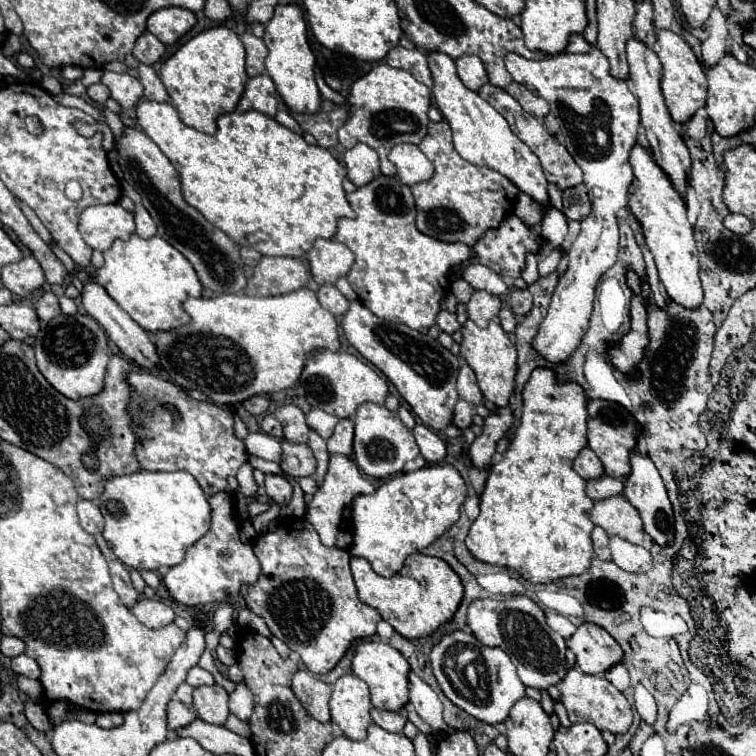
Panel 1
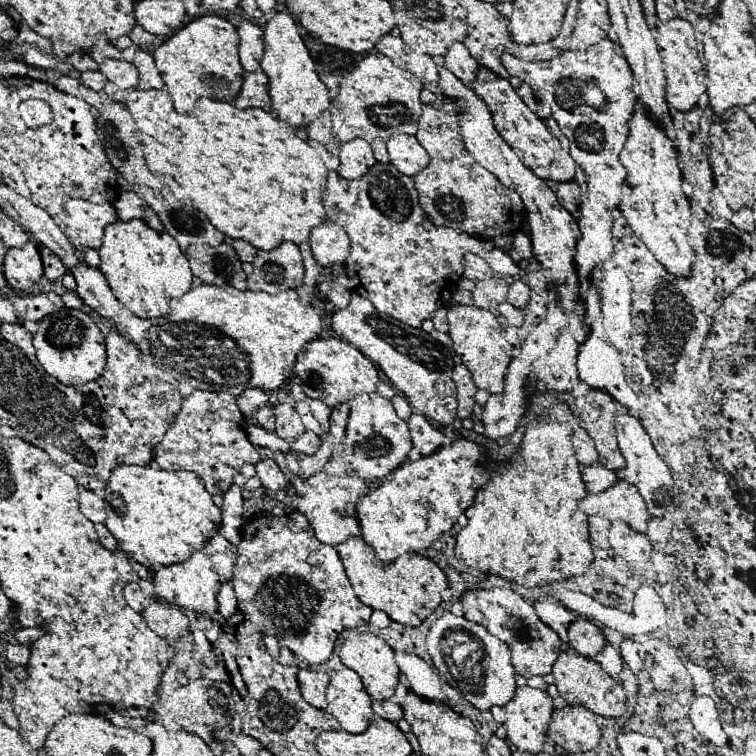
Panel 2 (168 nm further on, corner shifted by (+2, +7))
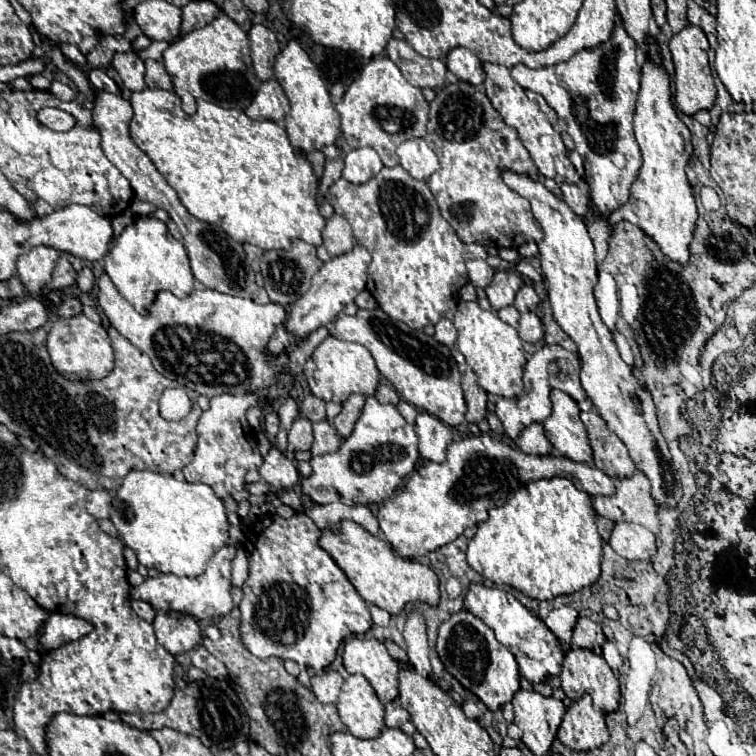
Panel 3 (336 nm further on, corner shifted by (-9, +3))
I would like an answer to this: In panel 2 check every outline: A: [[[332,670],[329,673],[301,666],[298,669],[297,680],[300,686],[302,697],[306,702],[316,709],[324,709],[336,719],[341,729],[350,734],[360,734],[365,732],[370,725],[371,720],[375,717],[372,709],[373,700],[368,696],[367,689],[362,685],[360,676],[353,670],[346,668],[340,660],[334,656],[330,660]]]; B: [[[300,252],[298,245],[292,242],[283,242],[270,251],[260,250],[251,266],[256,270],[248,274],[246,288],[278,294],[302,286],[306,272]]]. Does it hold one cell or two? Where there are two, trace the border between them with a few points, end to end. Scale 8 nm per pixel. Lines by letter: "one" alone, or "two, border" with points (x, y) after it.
A: two, border (329, 673), (324, 694), (324, 708)
B: one

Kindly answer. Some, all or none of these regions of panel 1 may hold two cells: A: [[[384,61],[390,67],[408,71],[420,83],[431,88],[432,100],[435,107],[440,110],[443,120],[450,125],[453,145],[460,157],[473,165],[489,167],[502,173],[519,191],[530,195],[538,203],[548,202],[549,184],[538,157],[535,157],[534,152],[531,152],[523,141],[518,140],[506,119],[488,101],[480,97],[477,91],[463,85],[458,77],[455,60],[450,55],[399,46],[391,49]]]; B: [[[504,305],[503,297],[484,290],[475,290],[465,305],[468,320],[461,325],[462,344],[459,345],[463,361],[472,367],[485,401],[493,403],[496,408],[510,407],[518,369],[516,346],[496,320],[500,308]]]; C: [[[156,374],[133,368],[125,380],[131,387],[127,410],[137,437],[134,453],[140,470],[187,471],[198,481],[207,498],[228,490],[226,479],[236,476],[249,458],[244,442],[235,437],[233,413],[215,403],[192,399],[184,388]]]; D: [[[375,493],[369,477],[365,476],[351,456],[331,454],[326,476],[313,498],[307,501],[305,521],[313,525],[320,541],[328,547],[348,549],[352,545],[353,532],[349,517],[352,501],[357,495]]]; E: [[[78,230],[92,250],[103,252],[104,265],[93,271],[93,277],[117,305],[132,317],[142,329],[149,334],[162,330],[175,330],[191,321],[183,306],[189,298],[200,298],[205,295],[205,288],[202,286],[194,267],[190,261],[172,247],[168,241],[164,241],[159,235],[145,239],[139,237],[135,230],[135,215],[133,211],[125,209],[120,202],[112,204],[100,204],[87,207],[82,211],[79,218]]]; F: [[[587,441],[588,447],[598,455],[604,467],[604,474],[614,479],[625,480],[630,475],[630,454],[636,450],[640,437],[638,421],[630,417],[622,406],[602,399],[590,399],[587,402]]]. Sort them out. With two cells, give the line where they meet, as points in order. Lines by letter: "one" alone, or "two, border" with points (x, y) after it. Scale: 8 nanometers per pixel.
A: two, border (425, 52), (427, 66), (431, 74), (432, 88)
B: two, border (468, 320), (481, 327), (484, 327), (492, 319), (495, 320)
C: one
D: one
E: two, border (134, 231), (126, 240), (118, 238), (102, 251)
F: one

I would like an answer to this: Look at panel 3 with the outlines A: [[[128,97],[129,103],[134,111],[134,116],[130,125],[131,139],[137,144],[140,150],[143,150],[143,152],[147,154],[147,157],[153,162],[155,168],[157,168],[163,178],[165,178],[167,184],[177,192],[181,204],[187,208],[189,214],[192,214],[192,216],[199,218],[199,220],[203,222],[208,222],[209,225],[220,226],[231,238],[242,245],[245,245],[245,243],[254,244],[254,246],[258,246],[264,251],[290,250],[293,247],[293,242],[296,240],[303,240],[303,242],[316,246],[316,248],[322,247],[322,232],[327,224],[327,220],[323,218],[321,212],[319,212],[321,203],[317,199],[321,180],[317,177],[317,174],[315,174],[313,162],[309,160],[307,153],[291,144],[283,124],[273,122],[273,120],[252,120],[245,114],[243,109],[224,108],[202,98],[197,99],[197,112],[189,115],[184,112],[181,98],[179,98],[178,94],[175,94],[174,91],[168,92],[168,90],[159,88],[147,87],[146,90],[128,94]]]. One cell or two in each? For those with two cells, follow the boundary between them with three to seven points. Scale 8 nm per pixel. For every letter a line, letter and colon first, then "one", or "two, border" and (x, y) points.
A: one

